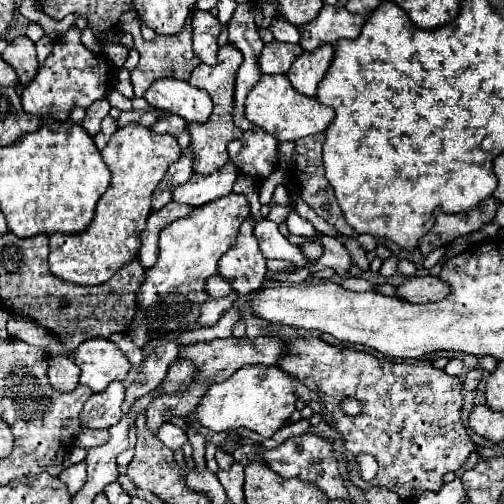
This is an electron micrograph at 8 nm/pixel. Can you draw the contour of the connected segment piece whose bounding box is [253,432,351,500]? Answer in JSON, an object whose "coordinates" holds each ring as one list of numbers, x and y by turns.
{"coordinates":[[307,432,307,434,301,434,301,436,291,436,283,444,279,444,279,446,275,446,271,450,267,450,267,448,263,448,259,444,255,444,253,448,259,450,259,454,267,462,267,466,271,470,275,470,279,476,283,476,283,478,297,476,297,478,301,478,301,480,305,480,309,484,315,484,331,500,337,500,337,498,339,500,351,500,351,494,349,494,349,490,345,486,345,480,343,480,343,476,339,472,339,462,337,462,337,458,333,454,333,442,331,440,327,440,327,438,323,438,323,436,315,434,315,432]]}

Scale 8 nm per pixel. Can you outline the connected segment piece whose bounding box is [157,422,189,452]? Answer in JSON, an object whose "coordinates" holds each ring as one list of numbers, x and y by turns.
{"coordinates":[[169,422,167,426,161,426,157,436,159,436,159,438,161,438,161,442,163,442,165,446,169,446,173,452,181,450,181,448,183,448,183,444,189,440,189,438,187,438,187,434,185,434,181,428,177,428,175,424,171,424,171,422]]}

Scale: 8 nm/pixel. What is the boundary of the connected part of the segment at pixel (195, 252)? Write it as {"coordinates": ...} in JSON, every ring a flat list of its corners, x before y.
{"coordinates":[[227,194,219,198,219,202,207,202,191,212,187,218,179,218,173,224,169,224,161,234,159,234,159,254,157,254,157,264,145,270,145,280,135,292,137,298,137,310,145,314,147,320,165,320,167,330,155,330,151,332,151,342,159,342,163,336,179,330,179,328,193,328,201,316,201,306,207,302,209,292,205,290,205,282,209,276,217,274,217,264,219,258,225,254,235,244,237,232,241,222,249,216,249,202,243,194]]}

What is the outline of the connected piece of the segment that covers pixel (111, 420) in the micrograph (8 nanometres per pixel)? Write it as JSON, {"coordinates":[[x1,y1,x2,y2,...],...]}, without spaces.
{"coordinates":[[111,382,107,390,93,394,81,412,81,426,109,428,121,418,121,406,125,402,125,384]]}

